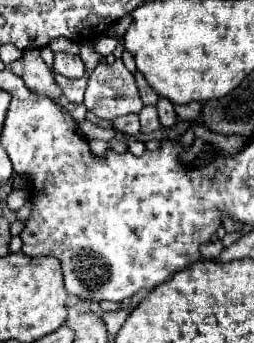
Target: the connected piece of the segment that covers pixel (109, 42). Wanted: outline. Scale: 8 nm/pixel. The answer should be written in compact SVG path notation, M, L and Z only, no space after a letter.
M101 36L101 38L97 40L95 48L97 48L97 52L99 52L101 56L111 56L119 42L121 42L121 36Z

